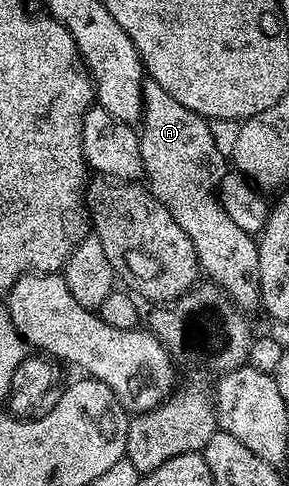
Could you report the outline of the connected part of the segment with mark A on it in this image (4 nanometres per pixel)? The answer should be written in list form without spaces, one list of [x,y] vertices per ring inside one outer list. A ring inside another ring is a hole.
[[[150,80],[144,81],[143,84],[143,116],[141,119],[141,133],[139,135],[139,143],[141,144],[141,160],[143,161],[143,172],[145,175],[146,185],[149,187],[152,196],[157,200],[161,200],[161,204],[165,204],[165,208],[169,208],[169,216],[173,216],[173,220],[177,220],[177,224],[181,224],[181,232],[185,232],[185,236],[189,236],[189,240],[193,240],[193,248],[199,257],[199,268],[204,275],[207,274],[214,285],[219,286],[230,296],[231,301],[244,312],[252,312],[251,310],[259,310],[261,306],[261,280],[259,279],[259,243],[254,237],[245,232],[241,232],[241,228],[237,228],[237,224],[233,224],[233,220],[229,220],[229,215],[225,212],[225,208],[221,208],[219,203],[219,182],[223,179],[225,167],[223,167],[223,154],[219,151],[219,146],[215,143],[215,138],[211,135],[208,119],[203,118],[199,114],[195,114],[189,108],[185,108],[185,104],[177,104],[177,100],[173,100],[173,96],[169,96],[169,92],[165,92],[165,88],[161,88],[161,84]]]

